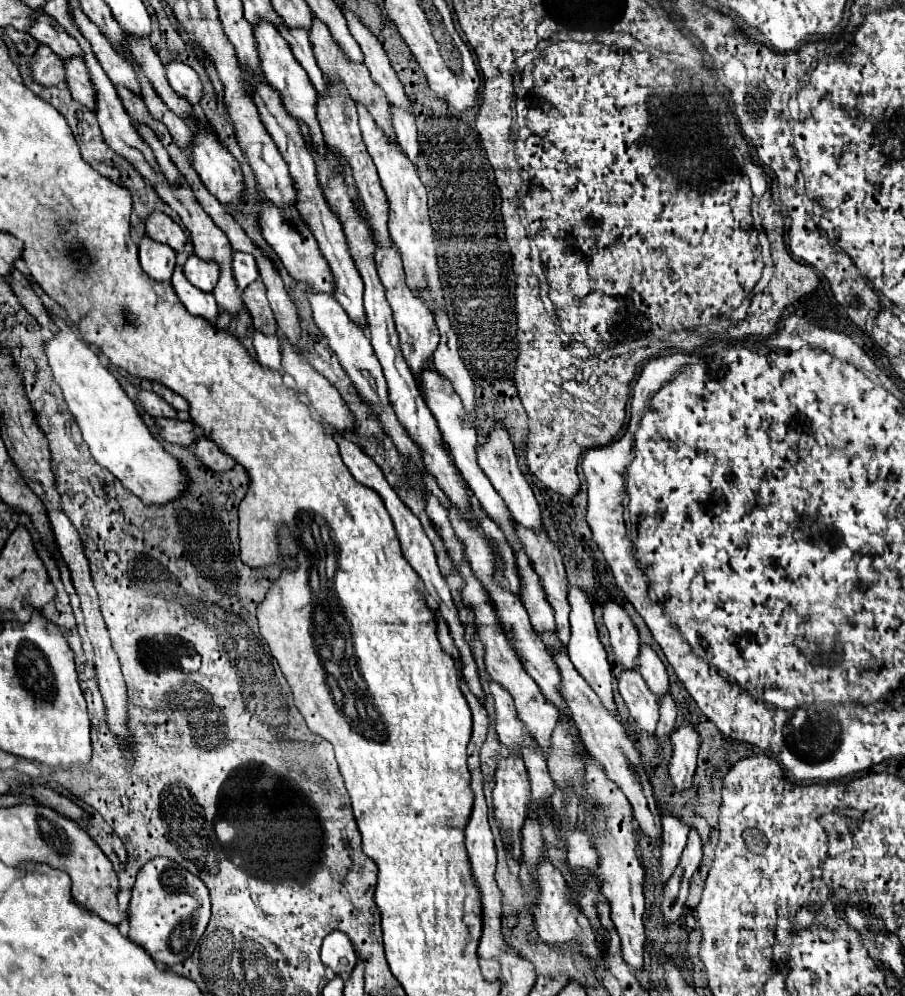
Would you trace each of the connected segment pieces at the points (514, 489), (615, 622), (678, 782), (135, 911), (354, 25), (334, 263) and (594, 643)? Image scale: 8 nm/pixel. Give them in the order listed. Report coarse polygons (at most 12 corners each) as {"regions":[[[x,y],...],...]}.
{"regions":[[[502,425],[478,445],[478,465],[512,519],[540,531],[538,501]],[[604,605],[616,663],[638,669],[640,639],[628,613]],[[690,723],[670,735],[668,775],[676,793],[692,787],[700,739]],[[170,859],[134,883],[128,937],[156,963],[192,955],[206,885]],[[344,11],[372,81],[392,105],[412,113],[380,41]],[[278,93],[254,103],[298,191],[298,213],[334,275],[334,299],[364,323],[364,283],[330,211],[300,125]],[[570,587],[568,657],[616,715],[612,671],[588,595]]]}

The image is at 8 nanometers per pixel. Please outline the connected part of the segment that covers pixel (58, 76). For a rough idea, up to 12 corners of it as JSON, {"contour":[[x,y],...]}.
{"contour":[[40,45],[30,57],[32,79],[42,87],[64,85],[62,59]]}

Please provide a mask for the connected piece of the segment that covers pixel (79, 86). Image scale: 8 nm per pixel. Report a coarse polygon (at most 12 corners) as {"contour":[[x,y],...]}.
{"contour":[[64,59],[66,85],[88,109],[96,93],[82,59]]}

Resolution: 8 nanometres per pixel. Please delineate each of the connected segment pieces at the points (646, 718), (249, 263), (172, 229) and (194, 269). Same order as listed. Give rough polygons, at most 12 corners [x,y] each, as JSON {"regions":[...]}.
{"regions":[[[638,671],[618,691],[638,729],[654,735],[660,705]],[[248,253],[232,255],[238,289],[256,279],[256,261]],[[160,211],[146,219],[146,235],[182,251],[186,235]],[[186,261],[184,275],[194,287],[210,293],[220,271],[216,263]]]}

